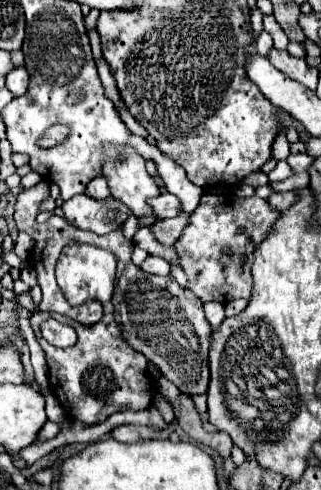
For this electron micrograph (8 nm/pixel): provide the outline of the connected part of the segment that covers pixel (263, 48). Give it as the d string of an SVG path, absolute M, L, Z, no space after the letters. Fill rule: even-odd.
M263 30L256 41L257 53L267 56L270 48L273 47L273 39L268 32Z

